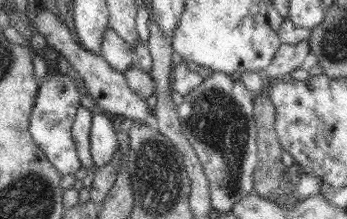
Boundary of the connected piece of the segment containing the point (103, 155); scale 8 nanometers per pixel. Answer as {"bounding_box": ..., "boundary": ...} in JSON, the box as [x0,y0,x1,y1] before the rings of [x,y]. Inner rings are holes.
{"bounding_box":[90,111,119,169],"boundary":[[[95,111],[91,120],[90,144],[91,157],[96,169],[107,165],[119,149],[114,126],[110,121],[110,115],[105,111]]]}

